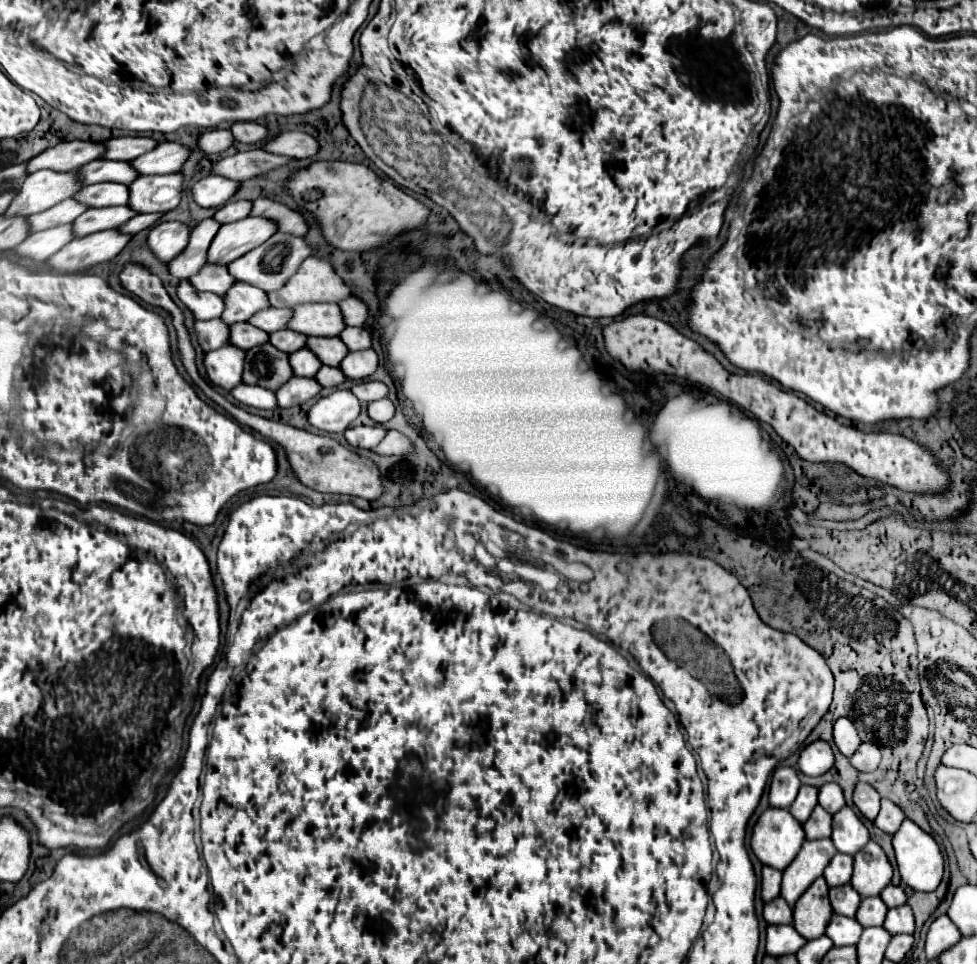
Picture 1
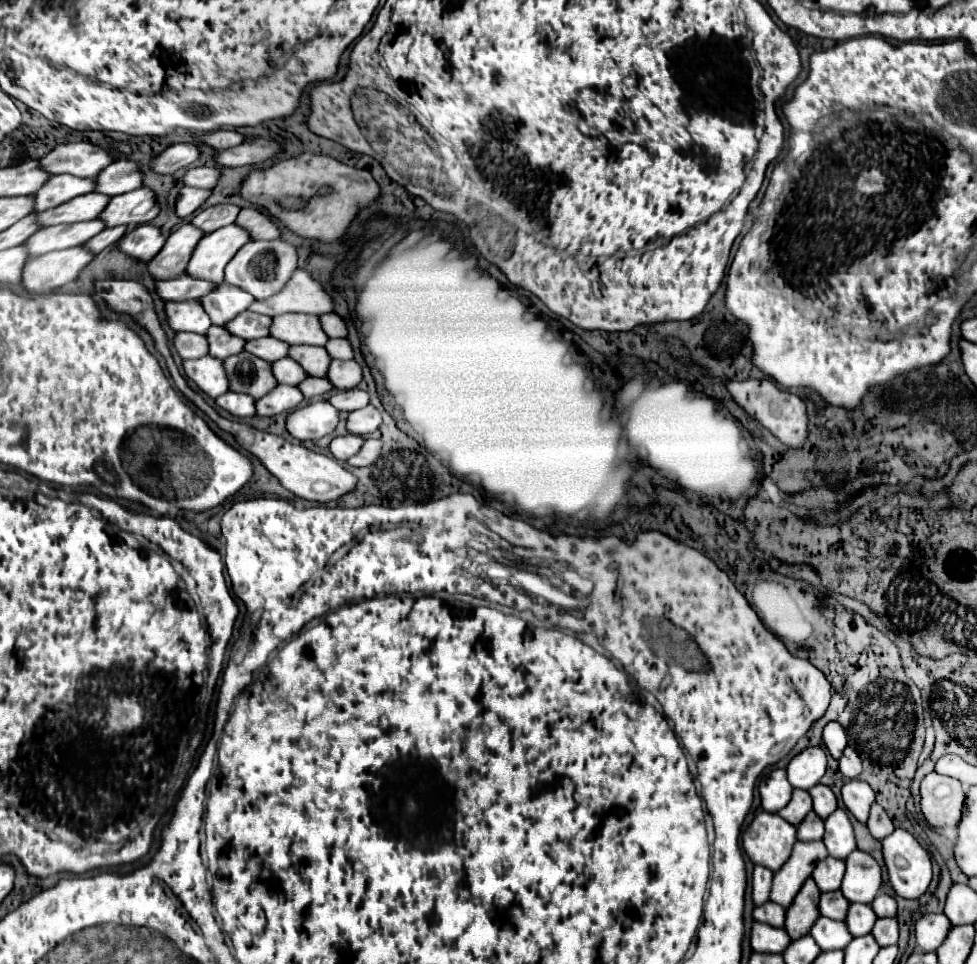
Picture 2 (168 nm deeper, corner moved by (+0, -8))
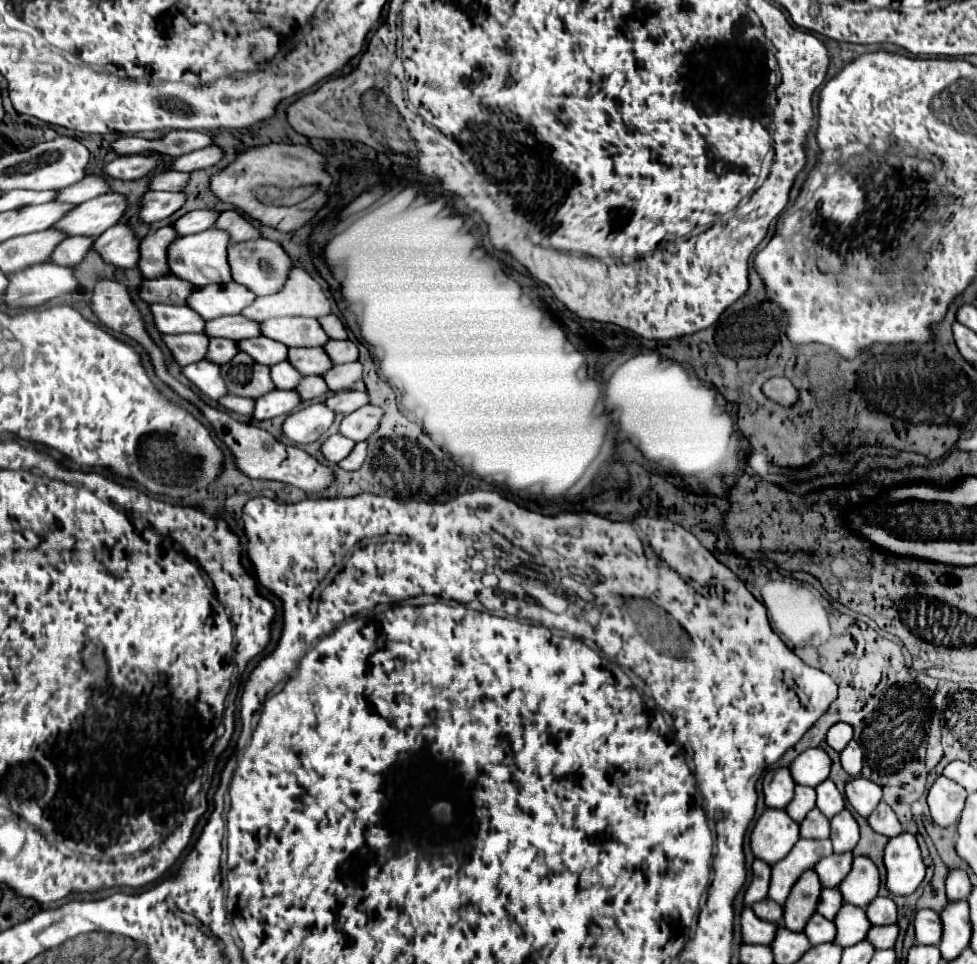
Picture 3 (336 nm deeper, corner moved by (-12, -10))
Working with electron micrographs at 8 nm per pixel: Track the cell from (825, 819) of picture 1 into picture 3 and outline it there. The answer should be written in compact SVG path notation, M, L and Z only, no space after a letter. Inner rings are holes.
M814 808L806 818L800 822L800 836L802 838L828 838L830 836L830 822L824 814Z

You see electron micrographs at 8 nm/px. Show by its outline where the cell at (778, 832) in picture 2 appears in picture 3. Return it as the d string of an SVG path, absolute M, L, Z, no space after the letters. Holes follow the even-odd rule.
M766 808L752 828L750 848L756 858L772 866L790 852L790 848L798 842L798 838L800 828L786 814L786 810Z

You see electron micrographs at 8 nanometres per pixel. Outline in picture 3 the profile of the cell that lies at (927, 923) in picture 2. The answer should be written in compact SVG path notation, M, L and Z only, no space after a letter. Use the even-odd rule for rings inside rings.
M918 910L914 916L914 932L918 944L938 944L942 938L942 926L938 912L934 910Z

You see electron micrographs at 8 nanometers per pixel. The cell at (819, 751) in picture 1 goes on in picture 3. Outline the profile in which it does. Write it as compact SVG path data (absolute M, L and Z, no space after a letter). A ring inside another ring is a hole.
M806 748L788 766L796 784L816 788L830 774L830 758L822 748Z

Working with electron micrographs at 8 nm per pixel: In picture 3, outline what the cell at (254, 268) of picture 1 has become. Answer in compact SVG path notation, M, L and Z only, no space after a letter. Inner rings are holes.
M264 238L230 244L228 246L228 264L230 264L232 280L246 286L256 296L266 296L266 294L278 292L282 288L282 284L286 282L288 270L292 268L292 262L290 262L288 254L282 250L282 246L278 242L264 240Z

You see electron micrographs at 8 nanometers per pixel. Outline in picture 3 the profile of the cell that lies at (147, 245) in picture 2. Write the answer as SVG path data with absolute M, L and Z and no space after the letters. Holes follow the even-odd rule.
M116 224L110 226L110 230L104 230L104 234L94 240L94 250L106 264L122 270L136 268L136 262L140 258L138 238L126 224Z

